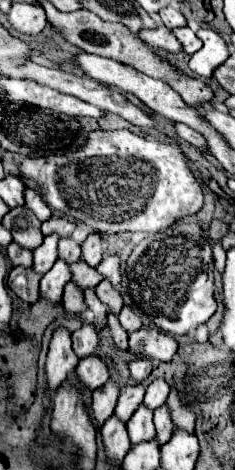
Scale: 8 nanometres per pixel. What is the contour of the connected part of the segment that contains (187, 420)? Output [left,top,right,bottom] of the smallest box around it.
[166,390,196,432]

